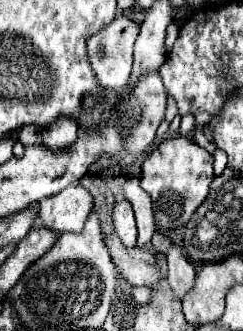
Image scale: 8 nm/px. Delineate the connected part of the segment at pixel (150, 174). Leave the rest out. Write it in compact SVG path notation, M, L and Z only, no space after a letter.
M189 138L163 140L143 162L141 188L153 200L153 212L159 232L171 232L187 224L197 206L207 198L213 174L213 156Z

